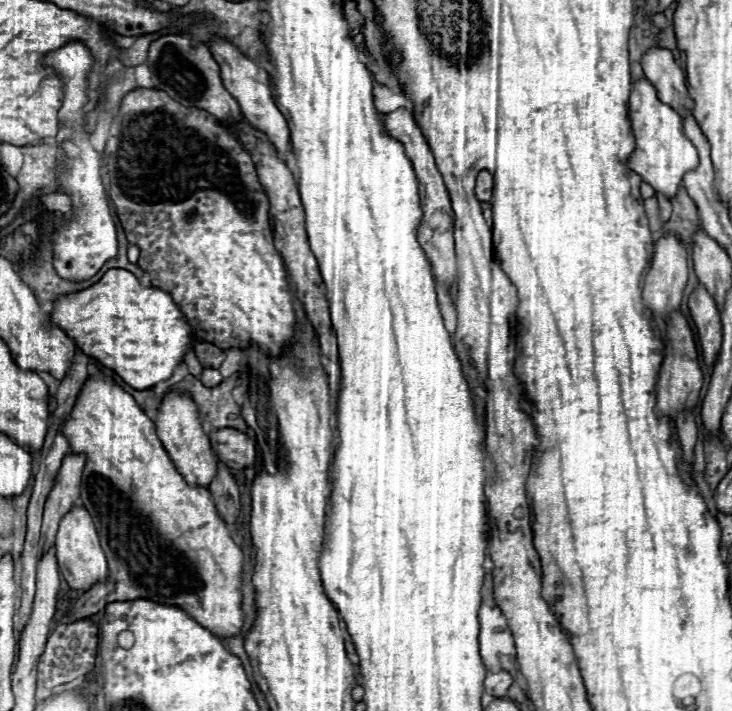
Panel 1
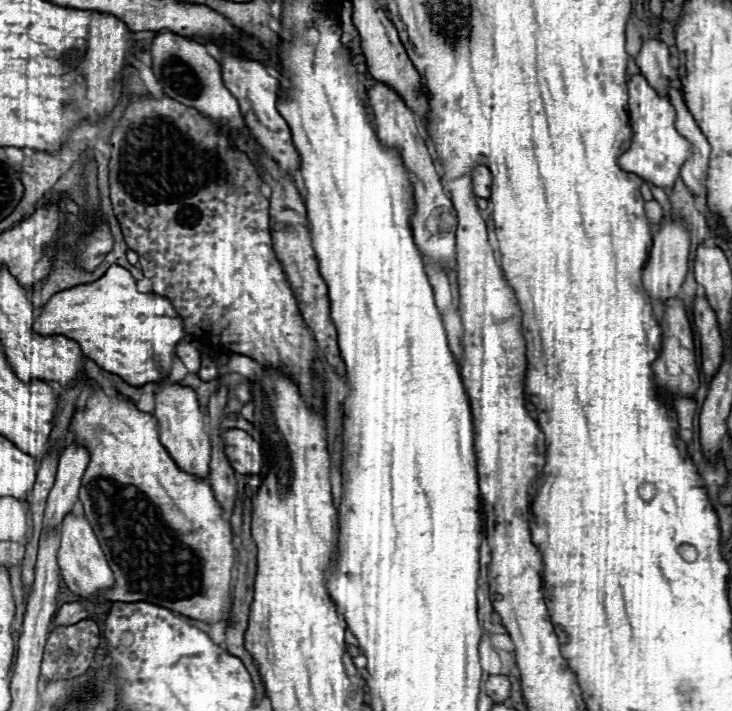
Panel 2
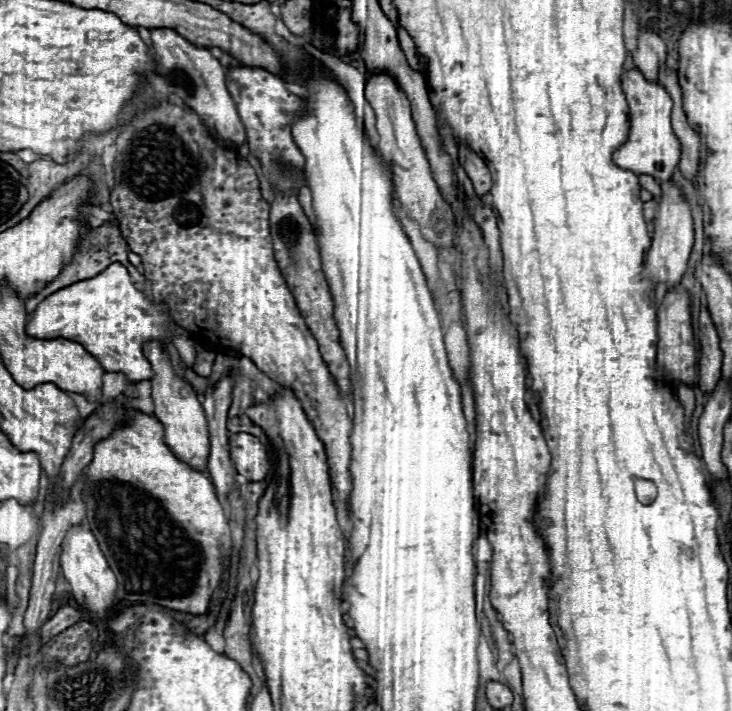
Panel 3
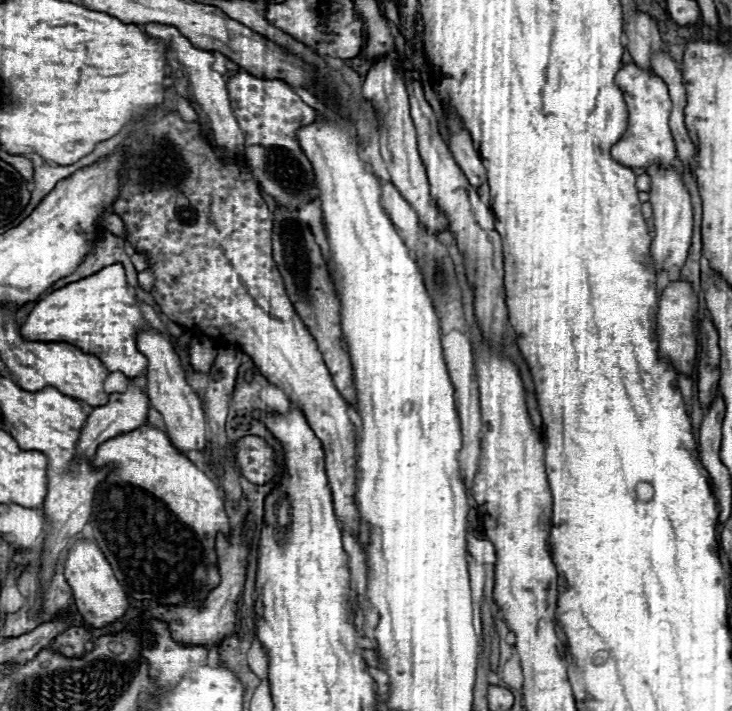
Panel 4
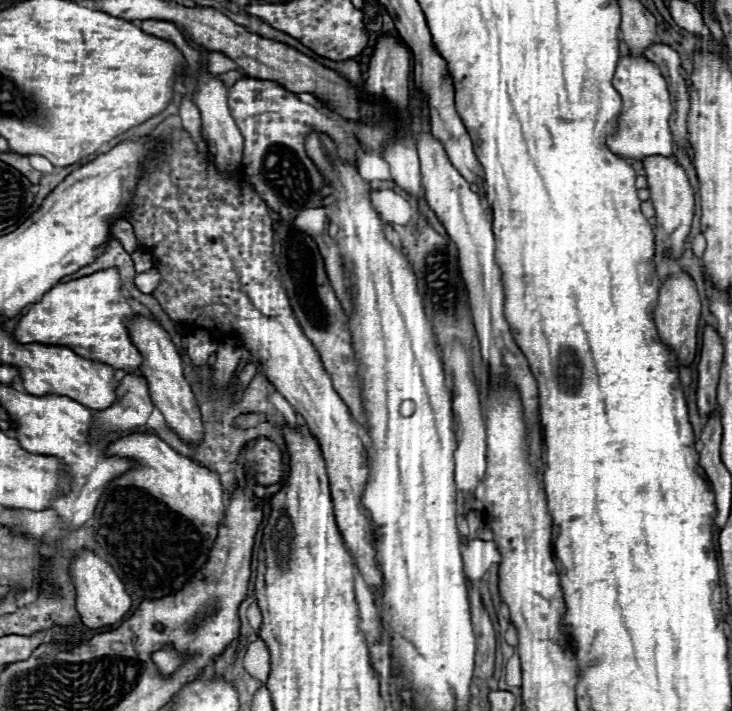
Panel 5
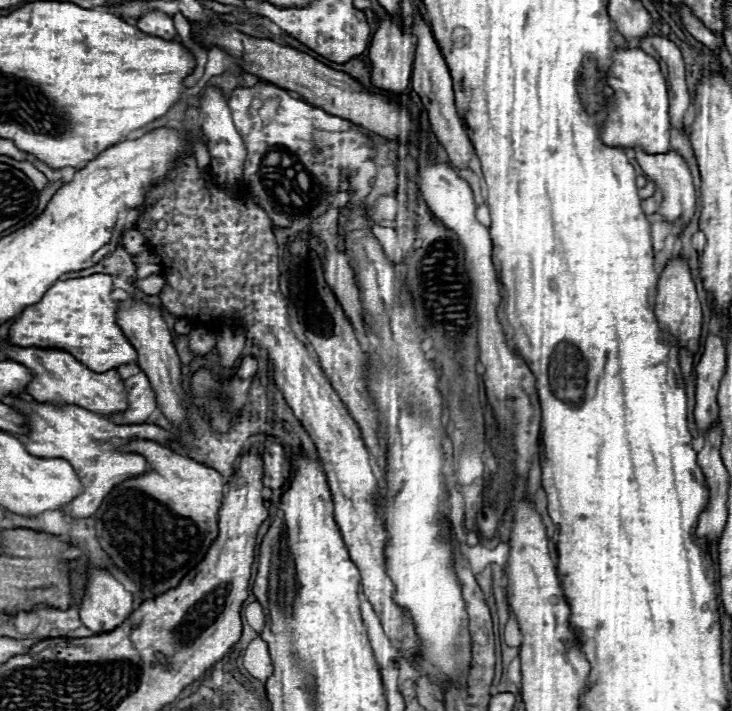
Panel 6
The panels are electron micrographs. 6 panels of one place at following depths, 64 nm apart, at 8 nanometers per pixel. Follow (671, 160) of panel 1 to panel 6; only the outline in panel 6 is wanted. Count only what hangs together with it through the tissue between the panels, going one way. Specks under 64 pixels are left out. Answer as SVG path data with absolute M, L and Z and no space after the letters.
M640 48L616 50L612 56L610 78L606 84L614 90L612 108L602 124L602 140L614 148L640 148L648 154L666 154L670 148L668 92L660 66Z

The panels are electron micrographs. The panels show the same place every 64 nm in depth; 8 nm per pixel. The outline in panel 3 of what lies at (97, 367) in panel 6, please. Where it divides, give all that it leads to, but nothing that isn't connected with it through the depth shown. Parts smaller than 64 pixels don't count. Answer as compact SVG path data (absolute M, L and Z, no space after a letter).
M114 262L102 274L90 280L70 284L46 300L42 300L26 328L34 338L68 338L86 348L106 372L122 372L130 382L150 380L154 370L144 356L144 344L156 340L166 344L174 338L172 330L174 320L170 318L168 306L164 302L148 300L140 290L134 288L134 282L128 270Z

